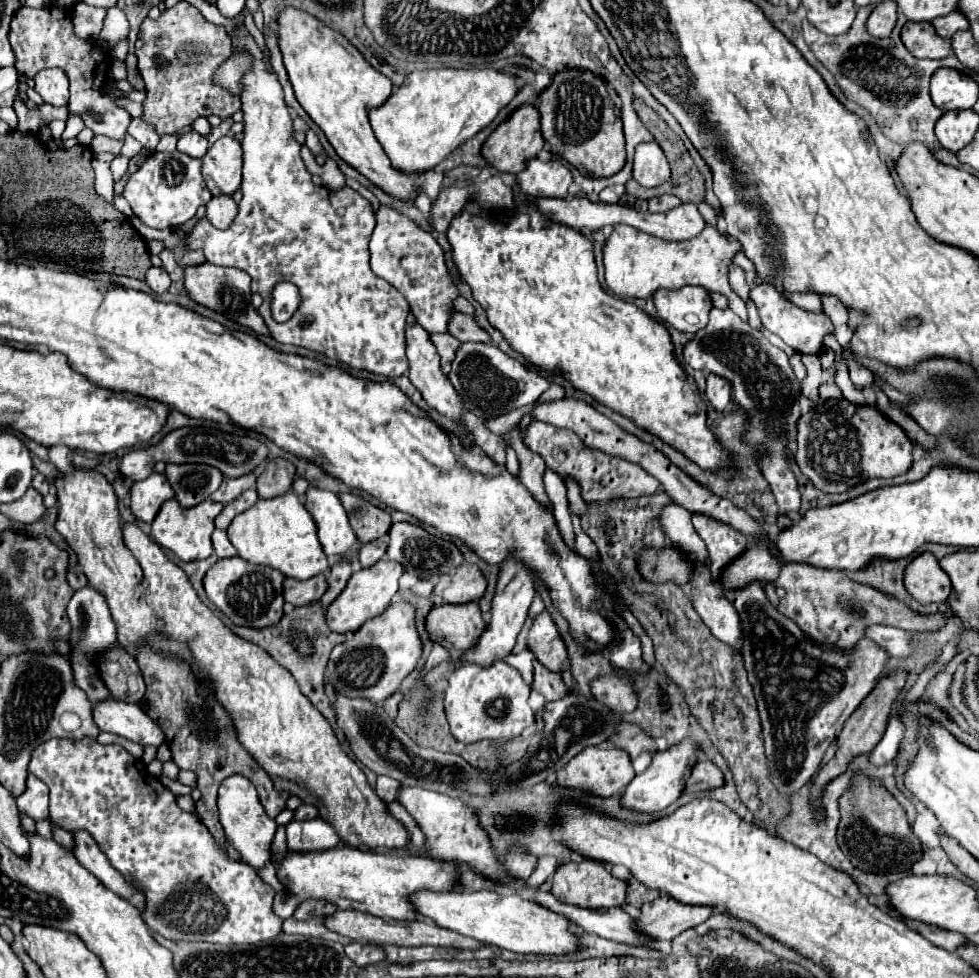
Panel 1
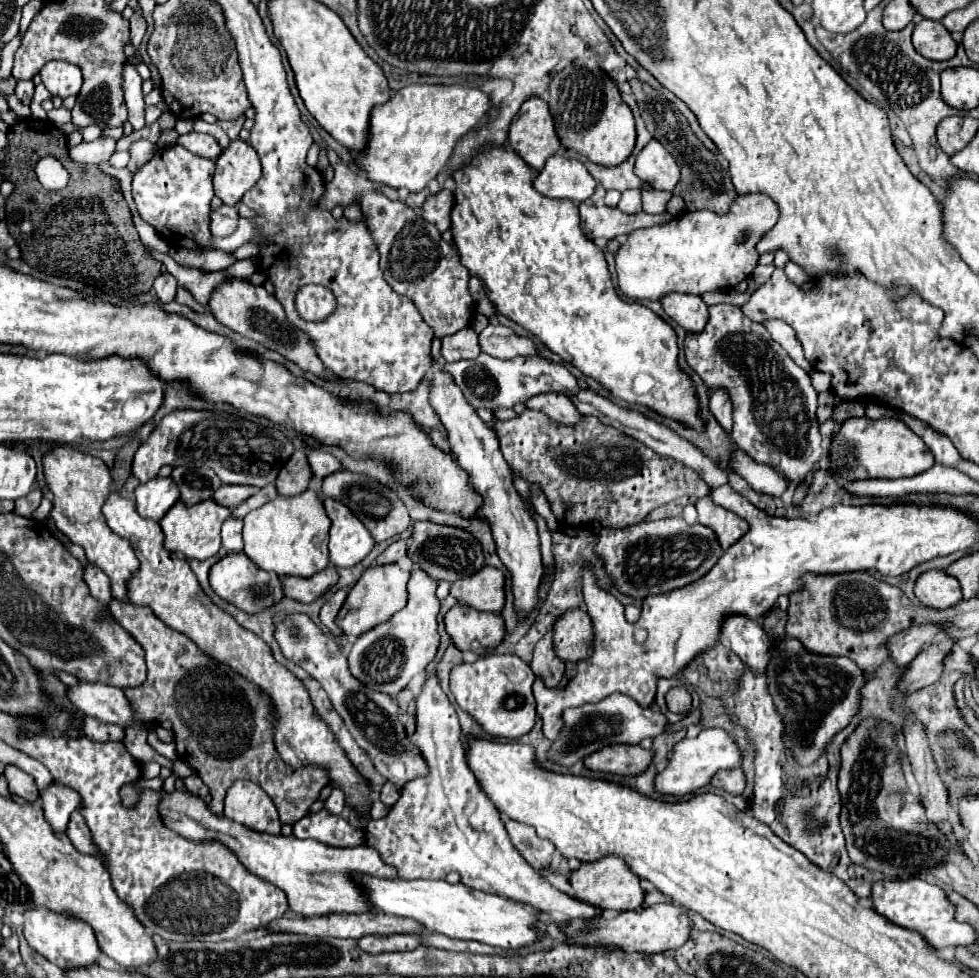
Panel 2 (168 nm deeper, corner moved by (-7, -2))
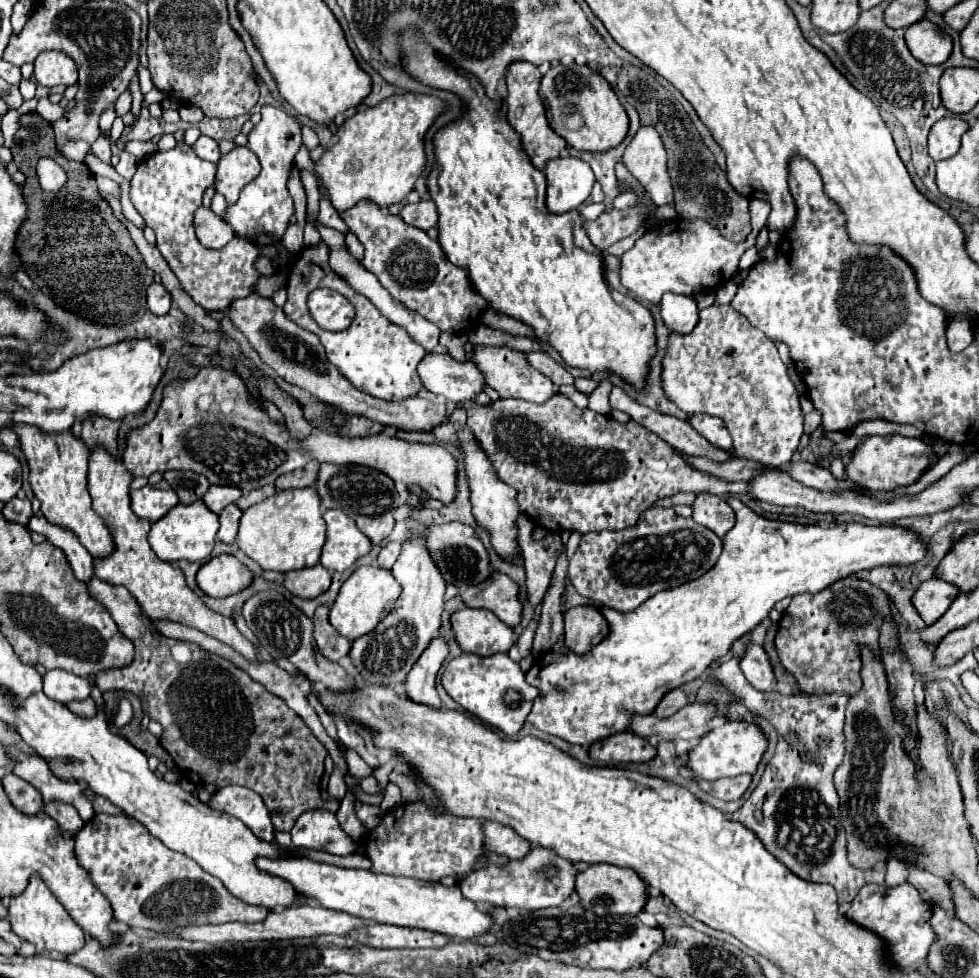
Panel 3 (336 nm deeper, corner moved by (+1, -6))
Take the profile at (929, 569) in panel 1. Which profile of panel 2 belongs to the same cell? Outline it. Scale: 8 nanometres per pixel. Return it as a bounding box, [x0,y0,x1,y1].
[914,569,962,609]

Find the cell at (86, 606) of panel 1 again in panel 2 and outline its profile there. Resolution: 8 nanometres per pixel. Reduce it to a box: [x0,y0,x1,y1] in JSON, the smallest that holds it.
[84,561,112,607]

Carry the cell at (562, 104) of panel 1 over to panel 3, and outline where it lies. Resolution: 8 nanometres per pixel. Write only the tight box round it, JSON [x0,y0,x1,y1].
[540,65,628,151]

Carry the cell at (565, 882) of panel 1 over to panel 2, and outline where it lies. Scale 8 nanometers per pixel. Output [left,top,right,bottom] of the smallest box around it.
[570,857,644,911]

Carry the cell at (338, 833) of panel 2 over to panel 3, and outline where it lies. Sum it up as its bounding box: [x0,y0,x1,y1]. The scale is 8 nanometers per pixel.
[292,809,356,855]

